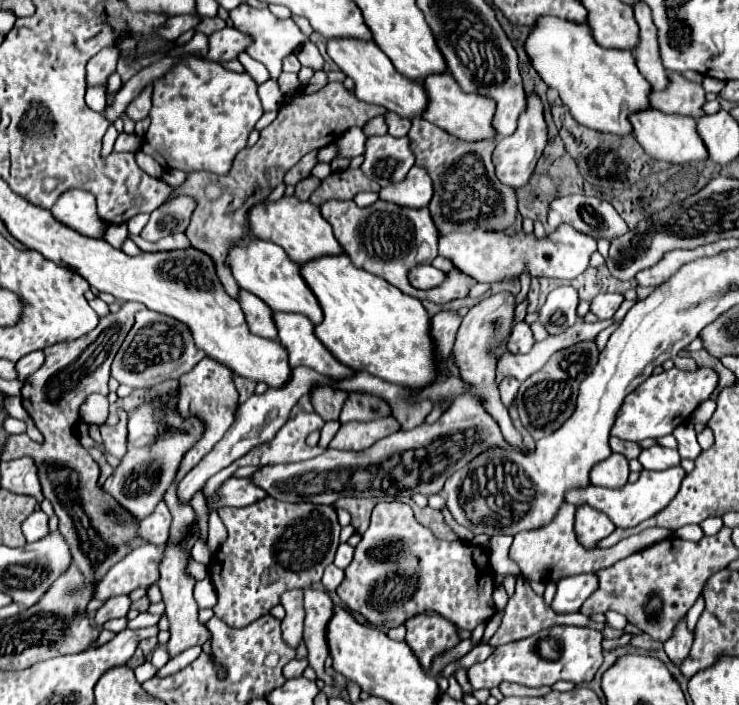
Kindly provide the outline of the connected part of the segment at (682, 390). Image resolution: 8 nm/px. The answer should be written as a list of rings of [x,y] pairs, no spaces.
[[[673,367],[669,371],[663,371],[661,375],[651,375],[623,401],[623,405],[617,411],[611,435],[637,443],[647,437],[665,437],[677,425],[685,423],[693,413],[693,409],[701,401],[705,401],[715,387],[717,387],[717,375],[707,367],[695,371],[681,371]]]

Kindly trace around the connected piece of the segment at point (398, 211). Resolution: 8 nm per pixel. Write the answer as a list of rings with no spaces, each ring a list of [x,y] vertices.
[[[327,201],[321,205],[321,213],[331,223],[333,233],[337,235],[339,243],[343,245],[353,265],[383,277],[403,293],[421,301],[429,299],[433,303],[447,303],[457,297],[467,297],[471,279],[465,277],[451,279],[435,289],[415,289],[409,283],[409,271],[413,267],[417,267],[419,263],[431,263],[437,257],[437,243],[435,243],[437,231],[435,225],[431,223],[427,207],[407,209],[393,203],[377,201],[365,209],[359,209],[353,201]]]

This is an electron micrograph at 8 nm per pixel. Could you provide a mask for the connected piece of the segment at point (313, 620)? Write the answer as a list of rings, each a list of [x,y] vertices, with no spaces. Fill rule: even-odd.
[[[305,589],[305,645],[307,659],[319,679],[327,685],[334,684],[331,676],[324,672],[325,659],[329,655],[327,625],[333,617],[333,603],[325,591]]]

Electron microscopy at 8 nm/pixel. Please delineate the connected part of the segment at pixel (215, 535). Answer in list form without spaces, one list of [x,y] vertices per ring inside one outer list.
[[[212,512],[208,521],[208,539],[207,544],[212,553],[215,553],[227,539],[227,529],[220,519],[217,512]]]

